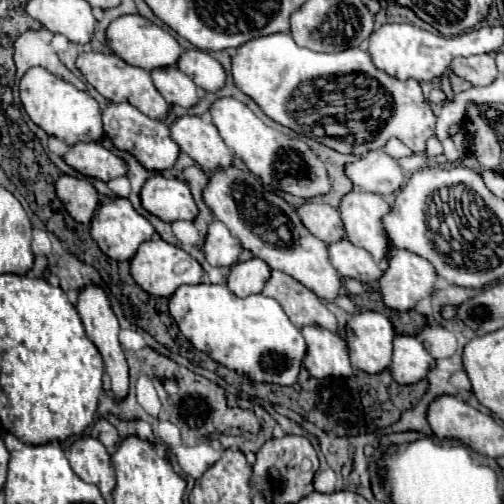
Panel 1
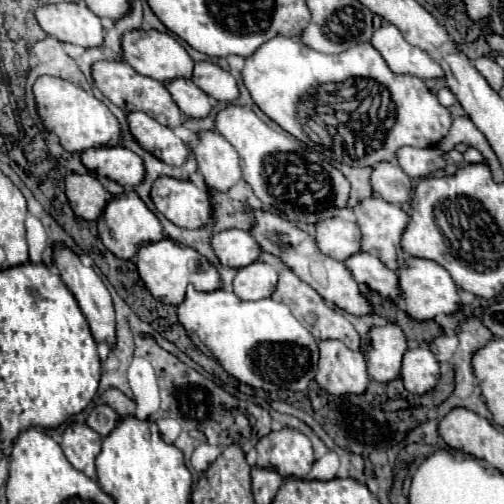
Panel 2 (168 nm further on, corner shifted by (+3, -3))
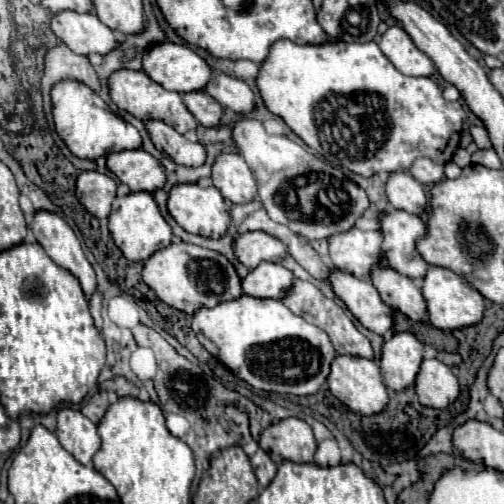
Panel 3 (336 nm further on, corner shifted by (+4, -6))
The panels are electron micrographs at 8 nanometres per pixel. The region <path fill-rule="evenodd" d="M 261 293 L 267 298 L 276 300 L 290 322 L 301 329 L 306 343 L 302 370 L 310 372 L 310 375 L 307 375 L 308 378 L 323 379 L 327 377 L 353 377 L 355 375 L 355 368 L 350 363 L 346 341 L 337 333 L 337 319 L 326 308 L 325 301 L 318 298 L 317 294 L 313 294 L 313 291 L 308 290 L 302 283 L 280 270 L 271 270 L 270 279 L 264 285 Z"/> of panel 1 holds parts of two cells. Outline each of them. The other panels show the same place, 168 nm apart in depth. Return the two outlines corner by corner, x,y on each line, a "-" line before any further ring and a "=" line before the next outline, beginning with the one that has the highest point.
271,270
270,279
261,293
267,298
276,300
290,322
293,322
298,329
316,325
322,326
322,329
337,332
337,319
326,308
325,301
290,275
280,270
=
316,325
302,327
301,333
306,343
302,370
310,372
308,378
323,379
355,375
346,341
340,334

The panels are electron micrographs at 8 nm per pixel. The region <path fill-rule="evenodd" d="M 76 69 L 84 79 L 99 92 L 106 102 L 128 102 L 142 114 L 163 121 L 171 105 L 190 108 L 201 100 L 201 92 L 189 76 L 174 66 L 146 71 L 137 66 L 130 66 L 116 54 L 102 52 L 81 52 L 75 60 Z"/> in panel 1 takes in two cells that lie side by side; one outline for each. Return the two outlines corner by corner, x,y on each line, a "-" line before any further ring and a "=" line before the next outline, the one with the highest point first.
81,52
76,57
75,65
84,79
105,98
106,102
128,102
145,116
160,121
168,115
171,104
166,102
157,87
154,87
149,71
130,66
116,54
102,54
102,52
=
174,66
150,70
154,87
171,105
190,108
201,100
201,92
189,76

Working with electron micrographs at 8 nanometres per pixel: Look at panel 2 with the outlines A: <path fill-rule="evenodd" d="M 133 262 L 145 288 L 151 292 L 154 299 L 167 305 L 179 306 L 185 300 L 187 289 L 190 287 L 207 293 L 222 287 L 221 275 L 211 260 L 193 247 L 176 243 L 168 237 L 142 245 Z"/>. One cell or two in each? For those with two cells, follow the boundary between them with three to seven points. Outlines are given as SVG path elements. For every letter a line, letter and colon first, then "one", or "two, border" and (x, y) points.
A: one

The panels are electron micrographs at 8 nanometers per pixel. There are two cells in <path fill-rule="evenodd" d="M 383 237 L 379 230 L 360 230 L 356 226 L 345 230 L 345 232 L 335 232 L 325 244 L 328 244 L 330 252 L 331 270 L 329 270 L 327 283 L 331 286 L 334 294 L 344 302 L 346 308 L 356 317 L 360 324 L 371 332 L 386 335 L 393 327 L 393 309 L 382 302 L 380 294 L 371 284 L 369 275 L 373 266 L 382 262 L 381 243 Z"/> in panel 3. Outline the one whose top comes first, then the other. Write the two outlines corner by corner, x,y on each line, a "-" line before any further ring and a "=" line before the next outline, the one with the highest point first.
356,226
345,232
335,232
325,240
332,260
328,262
356,278
369,279
373,266
382,262
382,240
379,230
365,232
=
331,266
326,282
364,328
386,335
393,327
393,309
382,302
370,279
356,278

